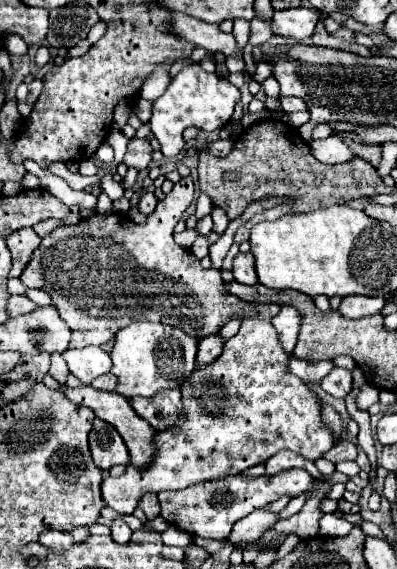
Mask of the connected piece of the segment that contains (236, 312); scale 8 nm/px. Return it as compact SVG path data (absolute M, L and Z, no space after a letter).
M191 176L181 178L173 190L161 200L155 212L143 222L135 224L129 216L117 214L93 214L87 220L81 220L75 226L59 226L55 232L43 236L39 248L33 252L27 268L19 276L19 280L27 288L45 290L53 306L59 310L61 320L67 322L71 330L69 348L85 348L85 346L103 346L109 342L121 328L139 322L139 320L163 320L165 324L179 326L197 338L205 338L209 334L219 332L231 318L261 318L271 320L279 314L281 306L277 304L253 304L239 300L237 296L225 290L225 282L221 278L221 270L203 268L201 260L189 250L181 248L173 240L175 224L181 220L181 214L195 200L195 180Z

